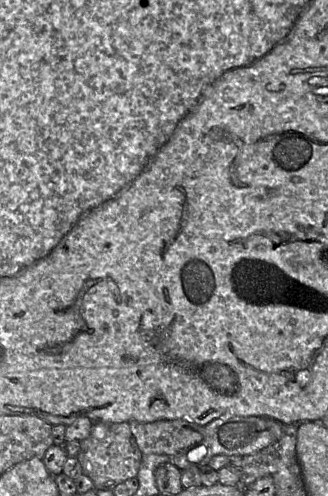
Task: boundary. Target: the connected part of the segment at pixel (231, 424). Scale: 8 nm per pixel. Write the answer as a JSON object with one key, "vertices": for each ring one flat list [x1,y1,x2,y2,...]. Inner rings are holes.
{"vertices":[[224,416,204,426,203,440,195,447,170,456,170,462,181,471,189,467,207,465,216,455,247,456,266,448,274,441,271,420,260,416]]}

